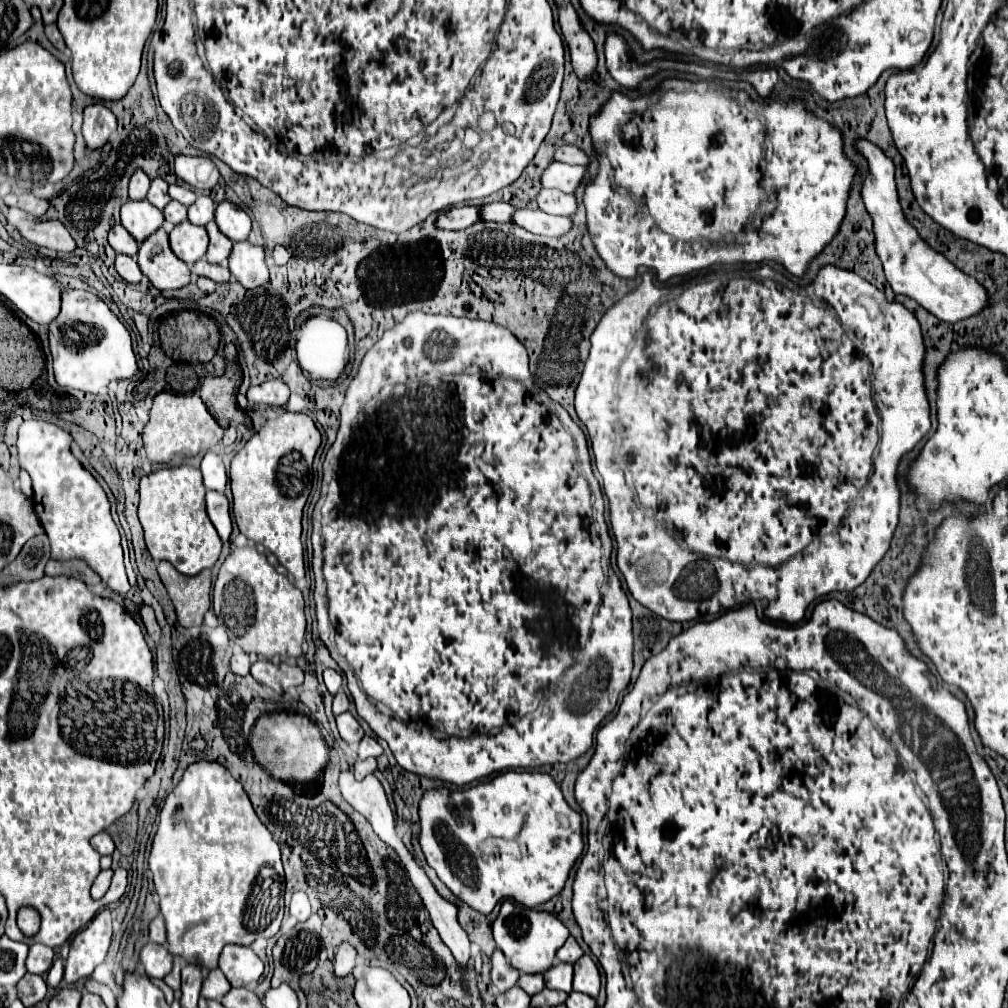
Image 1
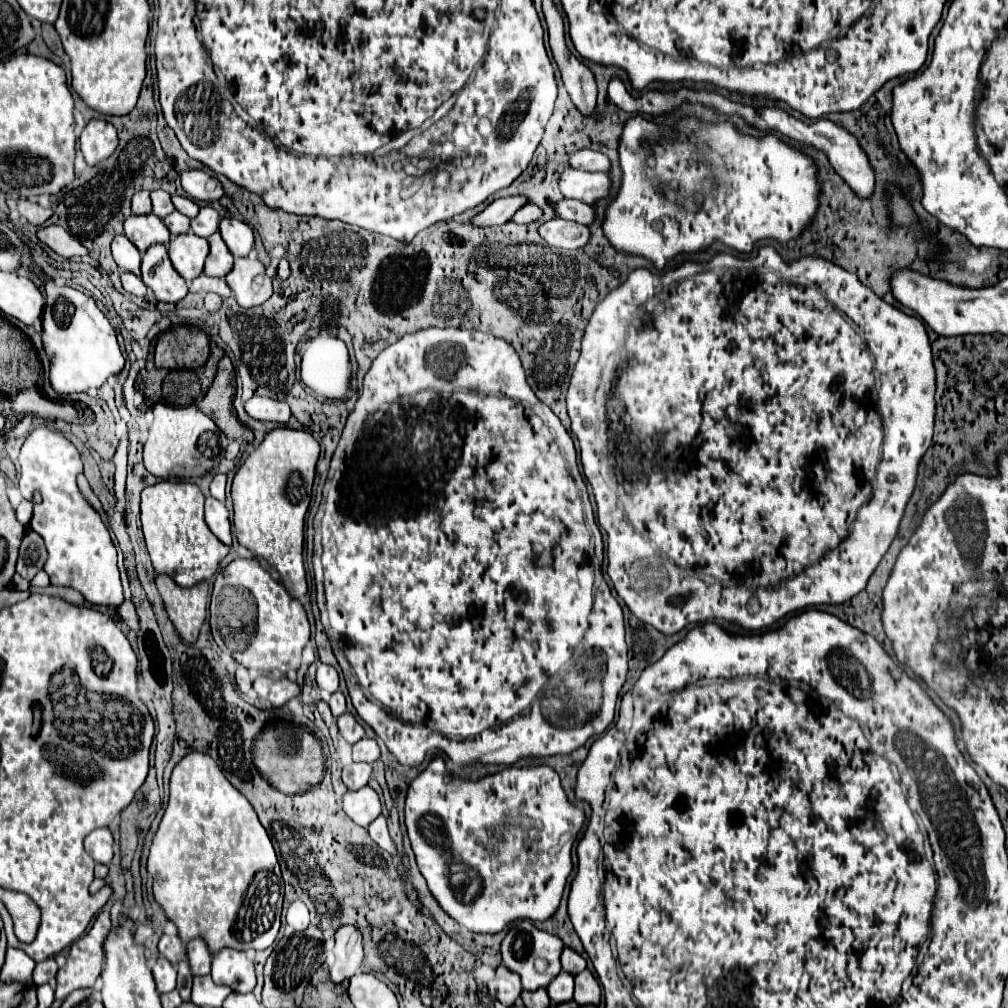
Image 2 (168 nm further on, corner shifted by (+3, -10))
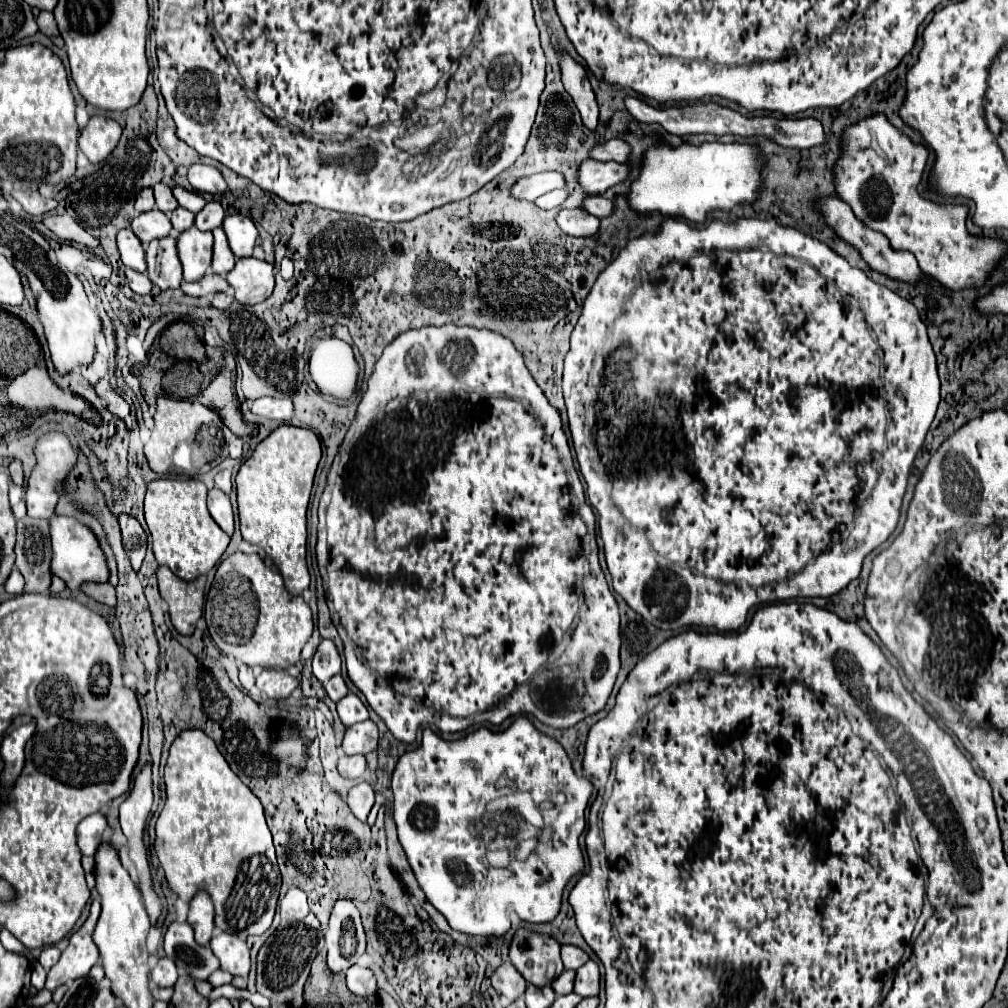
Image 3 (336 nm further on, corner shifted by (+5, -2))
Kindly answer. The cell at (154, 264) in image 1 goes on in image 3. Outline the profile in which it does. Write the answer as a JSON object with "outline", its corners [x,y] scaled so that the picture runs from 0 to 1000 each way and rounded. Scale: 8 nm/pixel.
{"outline":[[[174,235],[154,237],[146,245],[146,273],[158,287],[178,287],[182,273],[174,247]]]}

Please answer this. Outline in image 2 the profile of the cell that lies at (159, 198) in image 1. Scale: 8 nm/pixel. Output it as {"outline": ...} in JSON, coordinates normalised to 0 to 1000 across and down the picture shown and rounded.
{"outline":[[[152,189],[150,199],[152,199],[152,211],[160,217],[164,217],[168,211],[174,209],[174,205],[170,201],[170,193],[164,189]]]}

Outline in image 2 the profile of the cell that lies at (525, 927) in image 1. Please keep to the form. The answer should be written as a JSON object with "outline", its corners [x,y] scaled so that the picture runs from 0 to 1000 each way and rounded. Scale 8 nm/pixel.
{"outline":[[[511,914],[505,918],[505,924],[497,936],[499,943],[499,955],[509,965],[517,967],[519,979],[523,983],[531,983],[535,979],[543,979],[557,963],[555,947],[559,943],[559,934],[551,928],[545,928],[537,922],[533,922],[527,914]]]}

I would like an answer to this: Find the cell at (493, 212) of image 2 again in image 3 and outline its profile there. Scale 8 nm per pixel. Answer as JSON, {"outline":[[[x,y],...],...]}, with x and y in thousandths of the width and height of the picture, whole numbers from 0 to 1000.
{"outline":[[[535,172],[535,174],[527,174],[527,176],[519,176],[515,178],[507,188],[507,195],[509,197],[519,197],[519,199],[531,199],[533,195],[549,189],[549,188],[557,188],[561,184],[557,172]]]}

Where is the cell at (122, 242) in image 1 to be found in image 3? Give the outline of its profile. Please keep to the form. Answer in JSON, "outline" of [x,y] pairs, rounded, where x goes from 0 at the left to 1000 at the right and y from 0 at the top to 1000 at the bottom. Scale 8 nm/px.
{"outline":[[[120,227],[116,231],[116,247],[120,251],[120,259],[124,265],[144,271],[144,267],[146,267],[144,249],[142,249],[140,239],[134,235],[134,231],[130,227]]]}

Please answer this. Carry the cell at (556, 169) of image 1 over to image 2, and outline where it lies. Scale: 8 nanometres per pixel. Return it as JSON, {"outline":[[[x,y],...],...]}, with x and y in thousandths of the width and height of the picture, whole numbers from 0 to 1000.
{"outline":[[[563,166],[557,174],[555,186],[563,197],[574,197],[586,203],[604,193],[606,178],[602,172],[582,172]]]}

